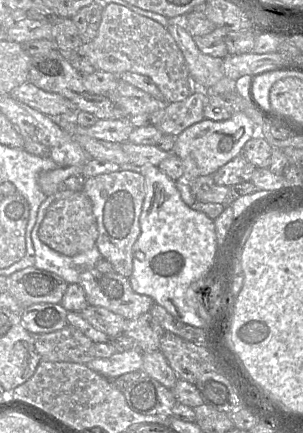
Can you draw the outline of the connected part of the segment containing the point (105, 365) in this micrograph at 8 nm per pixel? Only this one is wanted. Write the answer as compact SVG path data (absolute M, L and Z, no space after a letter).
M133 348L124 352L115 352L108 358L94 357L86 365L108 379L115 379L122 374L141 370L142 364L142 351Z

